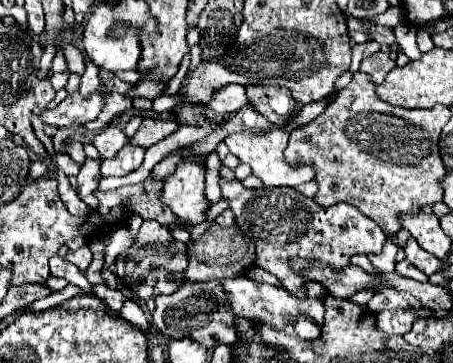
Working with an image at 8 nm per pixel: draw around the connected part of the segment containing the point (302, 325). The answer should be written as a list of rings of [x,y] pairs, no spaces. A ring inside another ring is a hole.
[[[299,317],[295,323],[295,331],[301,335],[301,339],[315,339],[321,333],[321,327],[311,321],[311,317]]]

